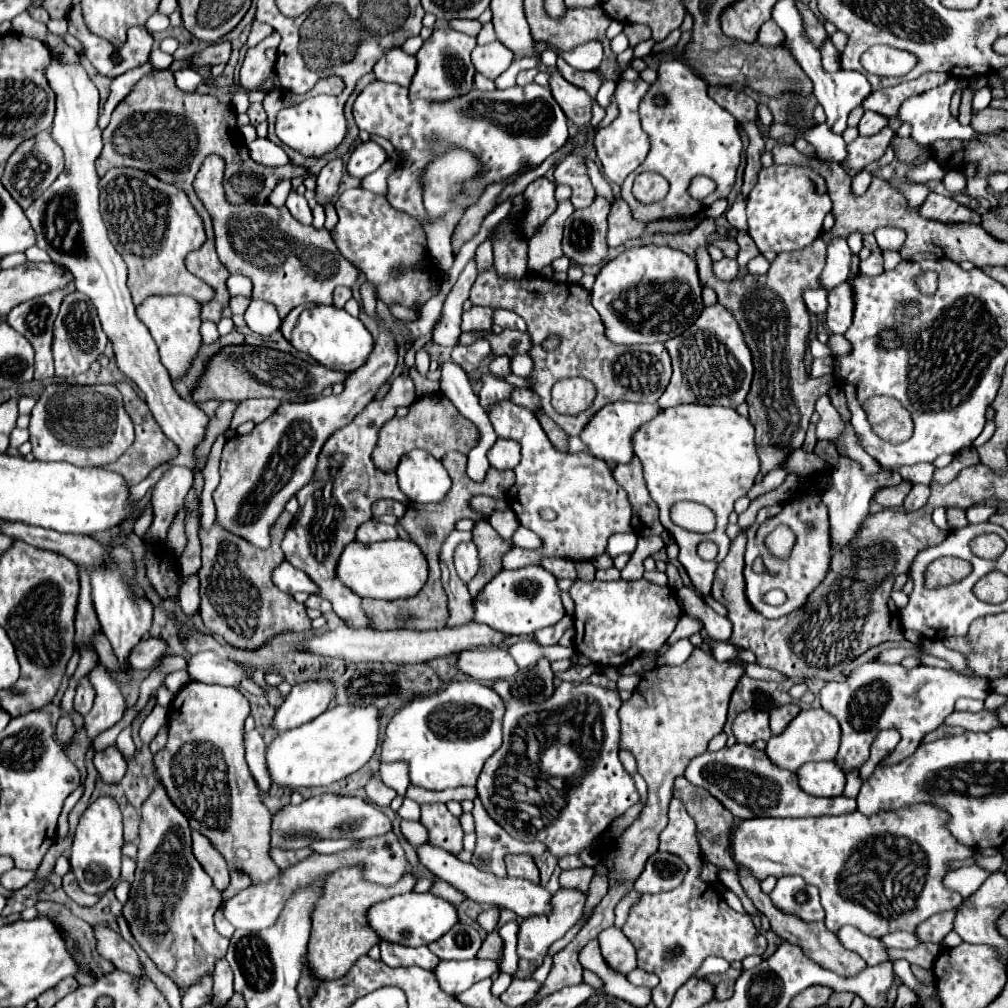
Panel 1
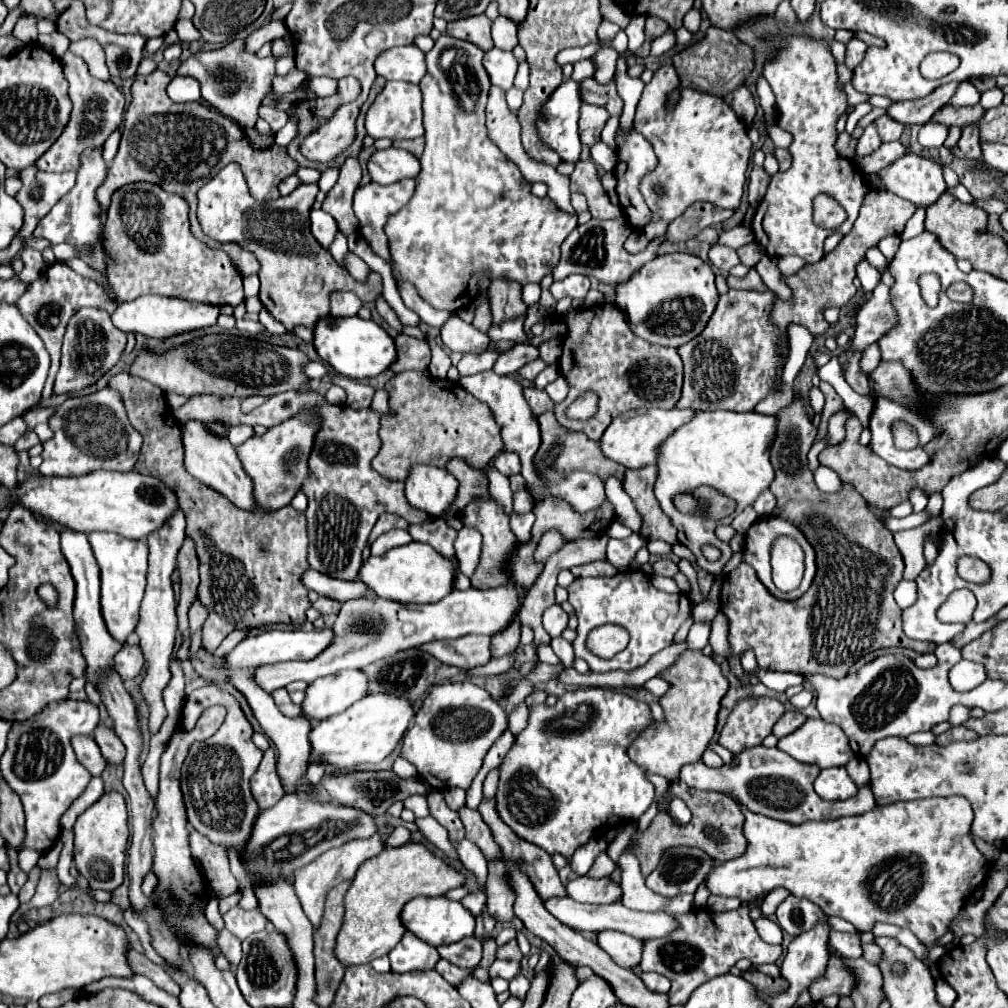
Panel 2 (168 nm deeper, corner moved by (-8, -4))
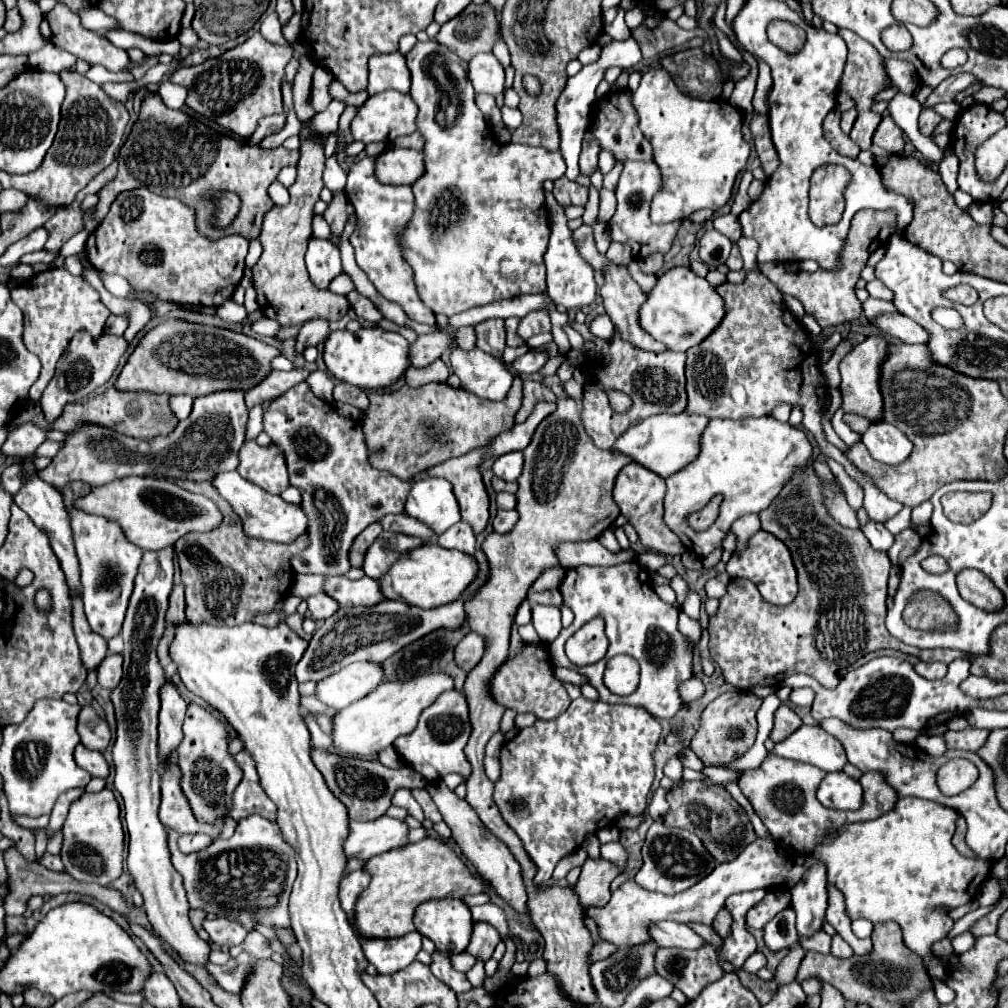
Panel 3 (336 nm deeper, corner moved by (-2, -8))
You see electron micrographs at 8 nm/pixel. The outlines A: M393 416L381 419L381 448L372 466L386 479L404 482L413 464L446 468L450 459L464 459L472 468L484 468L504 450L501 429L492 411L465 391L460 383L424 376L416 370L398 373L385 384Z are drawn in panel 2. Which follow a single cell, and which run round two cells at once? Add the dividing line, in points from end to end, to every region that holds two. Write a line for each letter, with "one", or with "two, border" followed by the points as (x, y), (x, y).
A: one

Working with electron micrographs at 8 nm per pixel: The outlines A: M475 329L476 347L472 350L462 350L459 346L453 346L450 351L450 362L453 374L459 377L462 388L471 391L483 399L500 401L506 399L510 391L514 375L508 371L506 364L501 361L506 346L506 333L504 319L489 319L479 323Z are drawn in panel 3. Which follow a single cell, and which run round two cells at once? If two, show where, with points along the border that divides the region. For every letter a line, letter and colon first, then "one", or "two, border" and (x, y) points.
A: two, border (476, 347), (488, 353), (500, 360)

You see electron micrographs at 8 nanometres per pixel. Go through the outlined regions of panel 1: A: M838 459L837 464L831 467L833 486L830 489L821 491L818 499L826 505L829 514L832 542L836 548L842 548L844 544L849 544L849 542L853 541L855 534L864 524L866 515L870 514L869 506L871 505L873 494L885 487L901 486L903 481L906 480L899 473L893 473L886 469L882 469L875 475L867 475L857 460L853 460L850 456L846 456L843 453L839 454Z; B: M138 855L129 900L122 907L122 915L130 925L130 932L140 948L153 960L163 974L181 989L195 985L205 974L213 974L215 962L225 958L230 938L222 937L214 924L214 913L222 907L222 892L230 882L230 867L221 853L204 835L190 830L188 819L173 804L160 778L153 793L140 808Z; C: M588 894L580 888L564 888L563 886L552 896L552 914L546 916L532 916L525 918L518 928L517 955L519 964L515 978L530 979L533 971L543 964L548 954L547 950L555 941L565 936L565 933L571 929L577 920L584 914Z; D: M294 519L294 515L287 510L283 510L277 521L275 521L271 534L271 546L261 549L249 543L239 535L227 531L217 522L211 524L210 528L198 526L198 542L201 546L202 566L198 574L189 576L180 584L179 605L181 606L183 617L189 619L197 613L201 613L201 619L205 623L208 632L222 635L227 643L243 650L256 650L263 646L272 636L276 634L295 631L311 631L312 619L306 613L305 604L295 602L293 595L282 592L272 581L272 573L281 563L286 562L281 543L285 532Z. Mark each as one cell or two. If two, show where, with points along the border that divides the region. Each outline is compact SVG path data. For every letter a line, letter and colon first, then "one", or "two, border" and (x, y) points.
A: one
B: two, border (192, 830), (192, 854), (212, 884), (221, 892)
C: one
D: two, border (198, 574), (198, 593), (200, 611)

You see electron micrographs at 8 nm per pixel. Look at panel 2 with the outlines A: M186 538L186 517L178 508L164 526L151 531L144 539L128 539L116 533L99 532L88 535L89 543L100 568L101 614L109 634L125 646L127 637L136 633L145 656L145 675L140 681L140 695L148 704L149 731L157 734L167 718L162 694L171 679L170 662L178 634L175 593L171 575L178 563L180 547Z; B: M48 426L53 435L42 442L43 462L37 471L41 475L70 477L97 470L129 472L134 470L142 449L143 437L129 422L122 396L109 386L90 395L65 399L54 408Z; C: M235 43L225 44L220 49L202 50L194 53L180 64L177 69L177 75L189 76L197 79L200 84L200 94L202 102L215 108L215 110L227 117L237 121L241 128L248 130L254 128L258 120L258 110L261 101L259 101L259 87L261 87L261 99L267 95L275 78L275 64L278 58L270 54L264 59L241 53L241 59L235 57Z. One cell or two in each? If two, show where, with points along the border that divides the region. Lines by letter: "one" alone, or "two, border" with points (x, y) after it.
A: two, border (146, 538), (147, 574), (144, 594), (139, 607), (139, 616), (134, 629), (136, 632)
B: one
C: one

